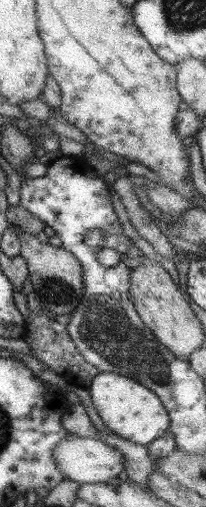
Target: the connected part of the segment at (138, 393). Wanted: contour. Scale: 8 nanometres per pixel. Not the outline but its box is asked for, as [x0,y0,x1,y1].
[88,372,169,446]

